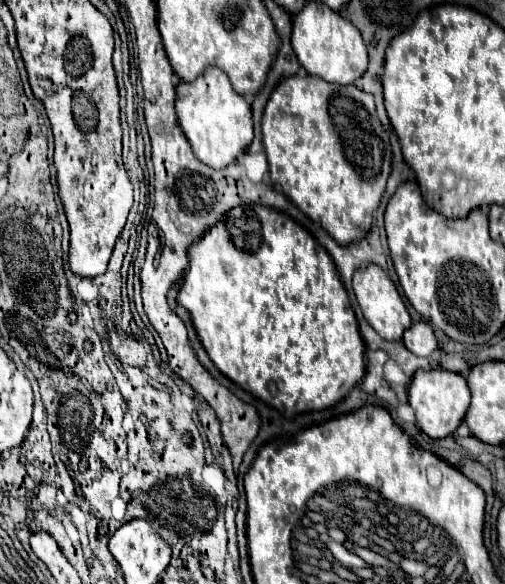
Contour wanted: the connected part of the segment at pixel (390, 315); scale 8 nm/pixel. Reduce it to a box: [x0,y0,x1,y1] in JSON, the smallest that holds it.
[353,264,411,340]

